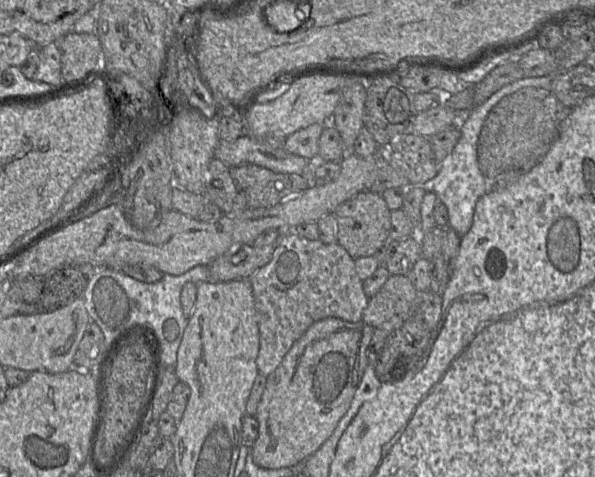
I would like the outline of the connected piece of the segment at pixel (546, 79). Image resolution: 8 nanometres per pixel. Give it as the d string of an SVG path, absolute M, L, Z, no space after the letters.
M553 75L525 77L517 80L501 88L482 105L474 107L456 124L460 128L461 137L450 155L439 165L438 173L428 188L436 194L438 201L446 206L449 215L449 228L454 230L459 237L463 237L470 230L478 199L491 189L491 183L483 176L478 163L479 137L488 114L501 101L501 97L510 91L520 91L526 86L552 91L552 81Z

